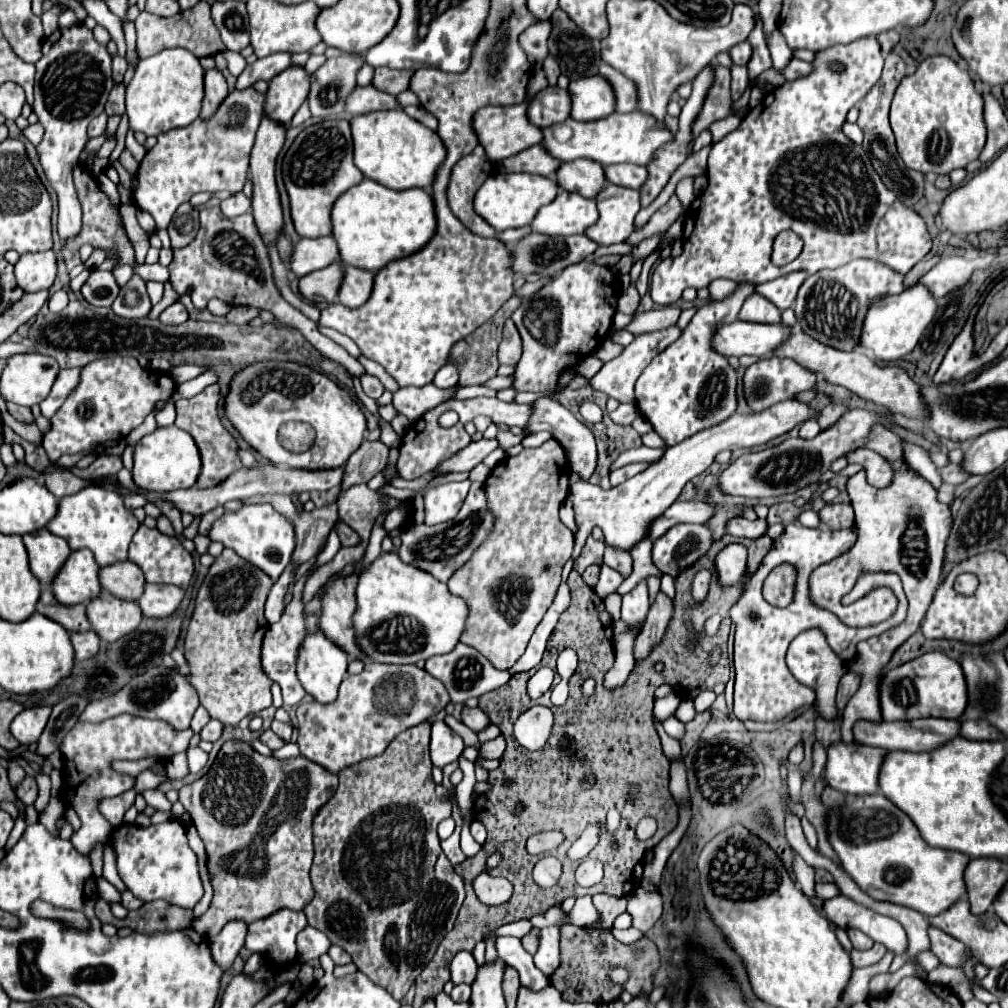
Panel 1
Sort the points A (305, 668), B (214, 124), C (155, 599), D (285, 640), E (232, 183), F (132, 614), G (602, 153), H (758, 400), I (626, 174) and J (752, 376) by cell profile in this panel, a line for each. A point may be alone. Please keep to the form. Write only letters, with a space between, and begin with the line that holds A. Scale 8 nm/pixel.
A
B E
C
D
F
G
H J
I

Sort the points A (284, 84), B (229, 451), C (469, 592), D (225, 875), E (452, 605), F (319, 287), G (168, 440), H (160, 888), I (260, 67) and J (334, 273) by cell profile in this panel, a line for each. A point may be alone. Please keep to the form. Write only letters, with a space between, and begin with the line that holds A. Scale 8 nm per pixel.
A
B
C
D
E
F J
G
H
I

